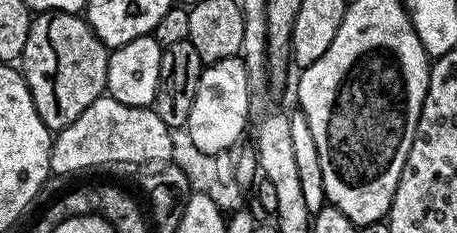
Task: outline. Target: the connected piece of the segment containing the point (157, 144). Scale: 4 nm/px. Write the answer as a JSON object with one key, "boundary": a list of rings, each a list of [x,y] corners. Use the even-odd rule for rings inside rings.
{"boundary":[[[104,94],[100,98],[96,98],[96,102],[92,102],[92,106],[88,106],[88,110],[84,110],[84,114],[80,114],[80,118],[76,118],[76,122],[72,122],[67,128],[57,129],[50,146],[50,171],[57,177],[66,176],[69,172],[78,172],[81,168],[98,168],[101,164],[154,164],[150,166],[158,166],[166,162],[161,162],[161,160],[168,159],[174,152],[174,140],[170,136],[173,136],[172,129],[164,122],[160,122],[160,118],[155,114],[153,107],[124,106],[124,102],[116,102],[116,98],[112,98],[109,94]]]}

